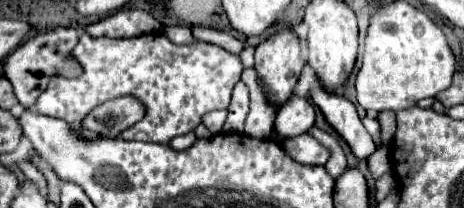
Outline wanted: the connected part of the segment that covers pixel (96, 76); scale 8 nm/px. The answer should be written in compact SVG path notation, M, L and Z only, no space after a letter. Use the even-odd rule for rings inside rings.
M84 33L70 51L70 59L80 63L82 73L78 77L52 75L46 91L36 99L34 109L42 115L54 115L56 119L66 121L88 141L102 139L102 135L86 129L82 125L84 117L104 101L130 95L144 105L146 115L136 125L122 131L118 139L168 143L178 135L194 131L204 113L226 109L230 105L232 89L242 75L240 59L226 53L222 47L212 43L174 45L160 33L146 33L132 39L92 37Z

